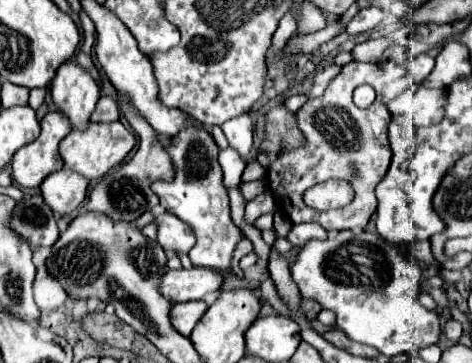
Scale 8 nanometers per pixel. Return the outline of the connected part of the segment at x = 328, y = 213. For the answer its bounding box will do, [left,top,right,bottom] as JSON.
[267,62,397,230]

